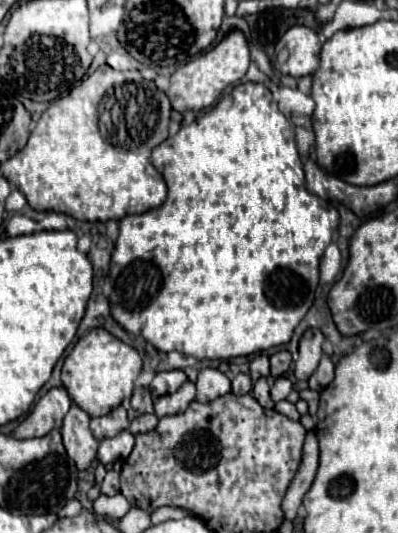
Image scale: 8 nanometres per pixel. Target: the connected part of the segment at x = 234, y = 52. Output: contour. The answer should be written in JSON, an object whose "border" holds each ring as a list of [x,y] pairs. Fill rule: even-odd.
{"border":[[[231,31],[213,49],[181,65],[171,75],[171,87],[167,91],[167,97],[171,99],[173,109],[179,113],[185,113],[185,111],[201,111],[211,107],[217,101],[217,97],[225,91],[225,87],[229,87],[231,83],[237,83],[247,73],[249,63],[251,59],[249,59],[249,45],[245,35],[241,31]]]}

